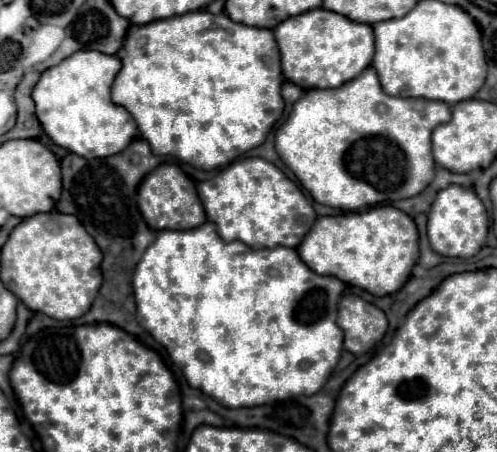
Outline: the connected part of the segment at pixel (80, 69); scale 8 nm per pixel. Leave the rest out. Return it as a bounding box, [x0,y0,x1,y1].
[33,51,137,159]

